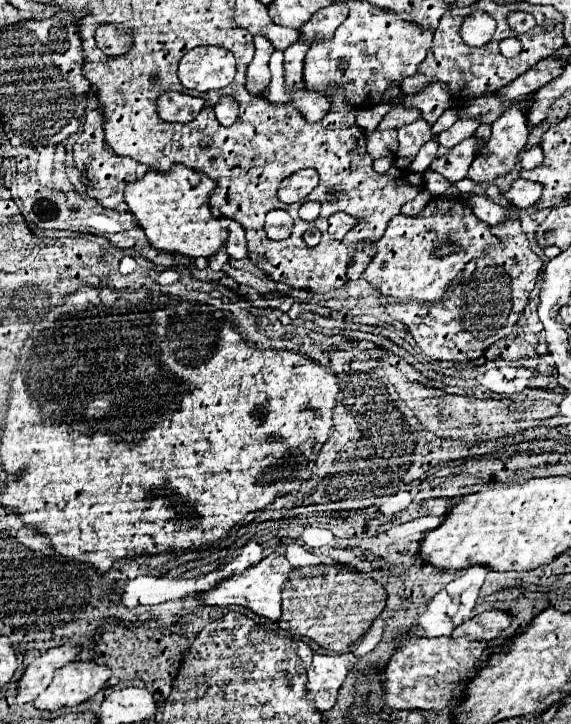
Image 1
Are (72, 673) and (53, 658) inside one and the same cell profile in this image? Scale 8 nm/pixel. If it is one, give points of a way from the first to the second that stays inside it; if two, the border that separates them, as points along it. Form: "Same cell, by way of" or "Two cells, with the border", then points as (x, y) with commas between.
Two cells, with the border (33, 703), (38, 698), (38, 695), (50, 686), (58, 669), (61, 669), (68, 663), (79, 660)

